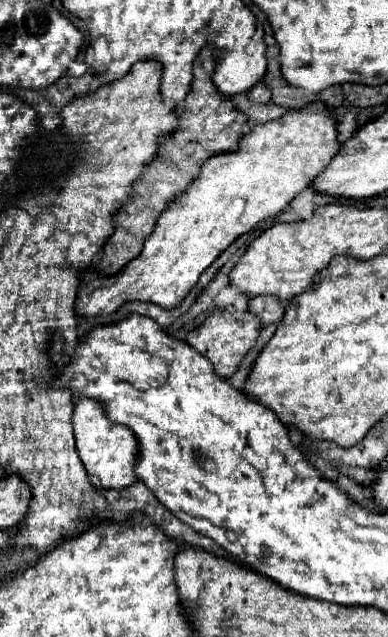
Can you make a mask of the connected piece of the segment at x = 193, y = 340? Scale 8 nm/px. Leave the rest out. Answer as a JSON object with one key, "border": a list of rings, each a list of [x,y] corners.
{"border":[[[230,307],[230,311],[216,309],[200,327],[188,333],[186,343],[214,363],[214,373],[218,377],[230,377],[238,369],[242,357],[254,347],[254,341],[260,331],[262,331],[262,325],[248,311],[240,313],[234,307]]]}

